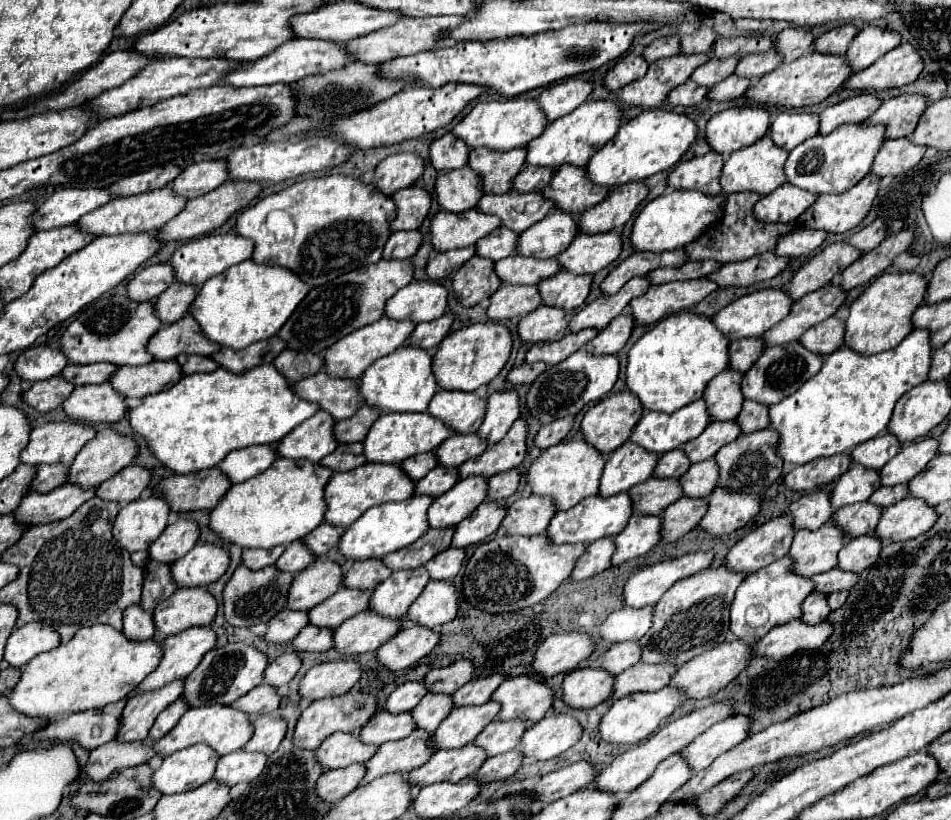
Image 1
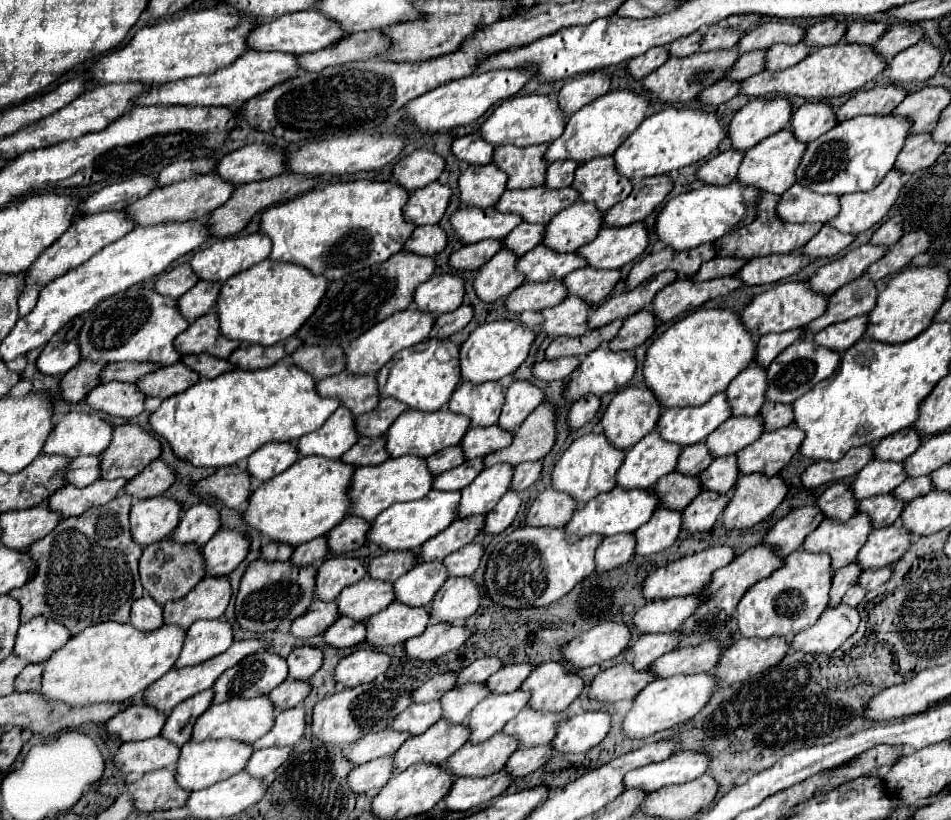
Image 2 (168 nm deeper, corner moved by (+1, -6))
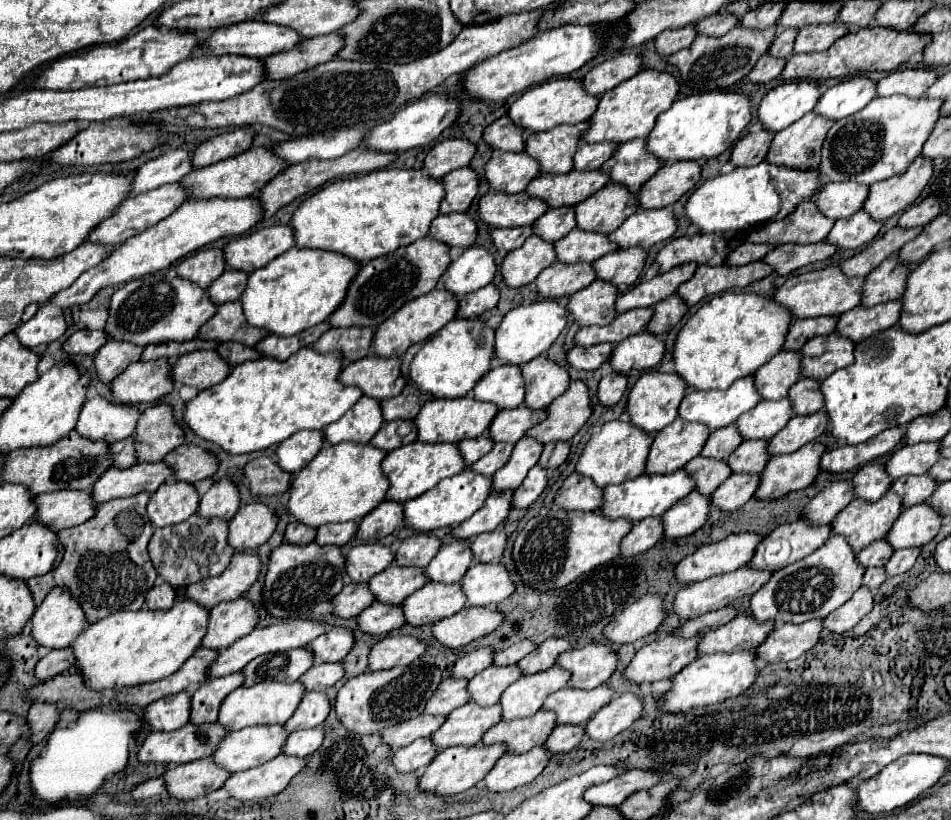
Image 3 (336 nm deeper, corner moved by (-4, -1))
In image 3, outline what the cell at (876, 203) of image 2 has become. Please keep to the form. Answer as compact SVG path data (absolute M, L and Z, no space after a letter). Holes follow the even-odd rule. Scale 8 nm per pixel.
M918 156L904 174L876 182L868 190L868 198L862 206L872 220L886 220L896 212L908 208L924 190L932 176L932 160Z

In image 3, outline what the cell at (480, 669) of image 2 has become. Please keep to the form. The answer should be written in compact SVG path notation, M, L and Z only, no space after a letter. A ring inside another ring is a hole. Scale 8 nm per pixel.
M524 640L524 642L518 642L518 644L512 644L510 648L506 650L500 650L500 652L494 652L494 666L512 666L516 664L518 660L522 660L528 652L532 652L536 646L530 642L530 640Z

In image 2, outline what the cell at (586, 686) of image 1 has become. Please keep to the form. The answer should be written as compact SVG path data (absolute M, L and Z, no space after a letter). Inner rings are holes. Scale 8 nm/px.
M625 661L625 663L619 663L615 667L601 671L593 679L591 697L605 703L633 699L649 683L651 683L651 677L647 677L647 669L637 671L631 663Z

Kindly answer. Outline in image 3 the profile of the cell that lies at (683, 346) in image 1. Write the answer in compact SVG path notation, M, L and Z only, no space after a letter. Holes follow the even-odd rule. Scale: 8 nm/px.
M724 292L714 296L710 302L704 302L698 312L694 312L688 322L680 328L672 358L676 364L676 374L694 390L726 390L732 382L750 376L766 364L772 356L780 352L780 344L784 342L784 332L788 332L788 324L792 316L788 310L780 308L772 302L772 298L756 296L756 294L742 294L742 292Z

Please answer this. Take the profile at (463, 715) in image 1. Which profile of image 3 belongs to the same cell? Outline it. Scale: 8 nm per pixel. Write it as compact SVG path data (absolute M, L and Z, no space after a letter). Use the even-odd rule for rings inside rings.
M550 668L548 672L538 672L532 676L522 676L516 680L498 700L502 706L502 720L510 722L516 718L534 716L544 704L546 696L564 688L568 682L568 672Z

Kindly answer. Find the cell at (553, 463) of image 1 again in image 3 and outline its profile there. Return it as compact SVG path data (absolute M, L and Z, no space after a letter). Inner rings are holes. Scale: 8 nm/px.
M620 420L606 422L602 430L592 434L592 438L586 442L576 464L576 472L590 478L598 488L608 484L622 484L644 472L644 456L648 454L648 444L652 444L652 436L640 432L632 424Z

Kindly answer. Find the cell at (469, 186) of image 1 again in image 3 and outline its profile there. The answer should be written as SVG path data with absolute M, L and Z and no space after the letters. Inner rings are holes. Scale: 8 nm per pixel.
M494 152L484 166L484 178L496 192L522 192L538 176L538 164L524 152Z

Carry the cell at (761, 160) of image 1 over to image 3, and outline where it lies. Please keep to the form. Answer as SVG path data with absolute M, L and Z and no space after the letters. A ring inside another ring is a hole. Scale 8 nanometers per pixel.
M808 112L780 134L774 134L766 162L796 170L814 170L820 164L820 144L830 126L830 120L820 120L820 116Z

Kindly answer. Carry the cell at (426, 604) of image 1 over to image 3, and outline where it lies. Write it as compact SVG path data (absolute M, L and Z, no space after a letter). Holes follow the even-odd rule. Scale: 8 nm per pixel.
M474 564L460 584L466 602L482 608L496 608L514 592L514 582L502 564Z

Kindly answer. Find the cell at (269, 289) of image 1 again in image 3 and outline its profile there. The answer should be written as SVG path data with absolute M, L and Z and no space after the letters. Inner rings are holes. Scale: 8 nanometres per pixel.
M290 248L288 252L274 258L270 264L250 272L246 290L240 296L244 316L246 316L248 324L254 328L264 328L276 336L294 336L306 328L312 328L312 326L324 322L330 316L332 308L336 308L336 304L340 304L340 300L344 300L344 288L348 288L348 280L352 274L356 274L356 268L358 268L358 264L354 260L346 260L346 256L340 256L334 252Z

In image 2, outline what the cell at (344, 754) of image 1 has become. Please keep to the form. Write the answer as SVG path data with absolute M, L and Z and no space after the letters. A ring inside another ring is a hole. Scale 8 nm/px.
M383 729L379 733L369 733L355 743L345 745L345 755L353 765L363 765L367 761L387 757L407 741L411 733L399 733L393 729Z

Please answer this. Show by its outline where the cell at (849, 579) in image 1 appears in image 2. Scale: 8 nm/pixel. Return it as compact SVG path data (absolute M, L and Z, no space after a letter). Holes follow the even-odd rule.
M887 565L883 569L867 569L861 573L859 577L859 587L871 591L871 589L877 589L881 587L885 581L889 581L893 575L893 565Z

